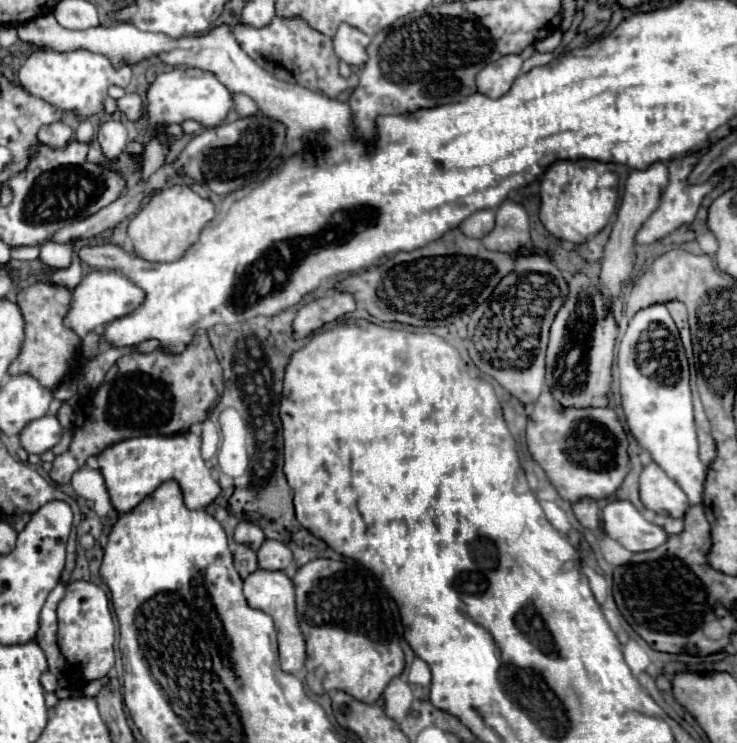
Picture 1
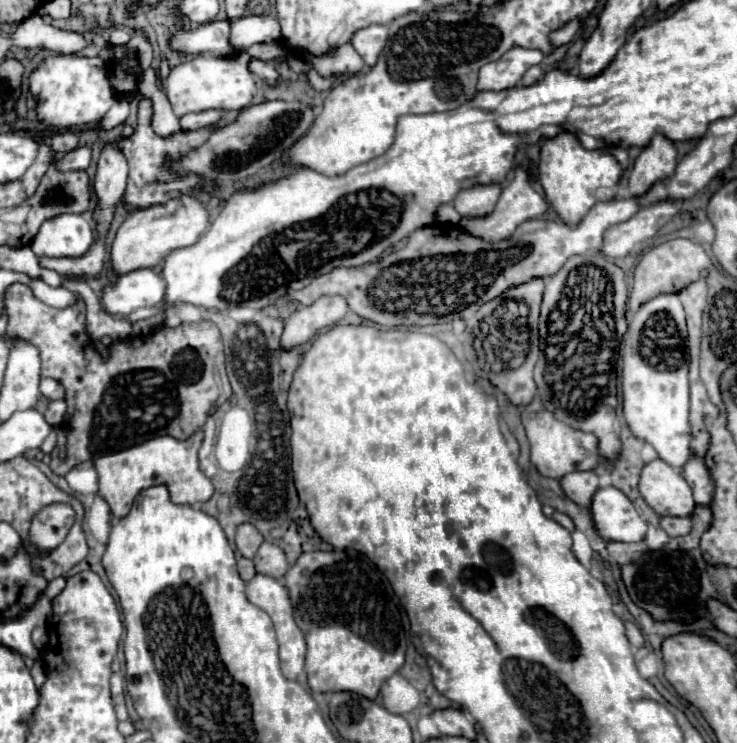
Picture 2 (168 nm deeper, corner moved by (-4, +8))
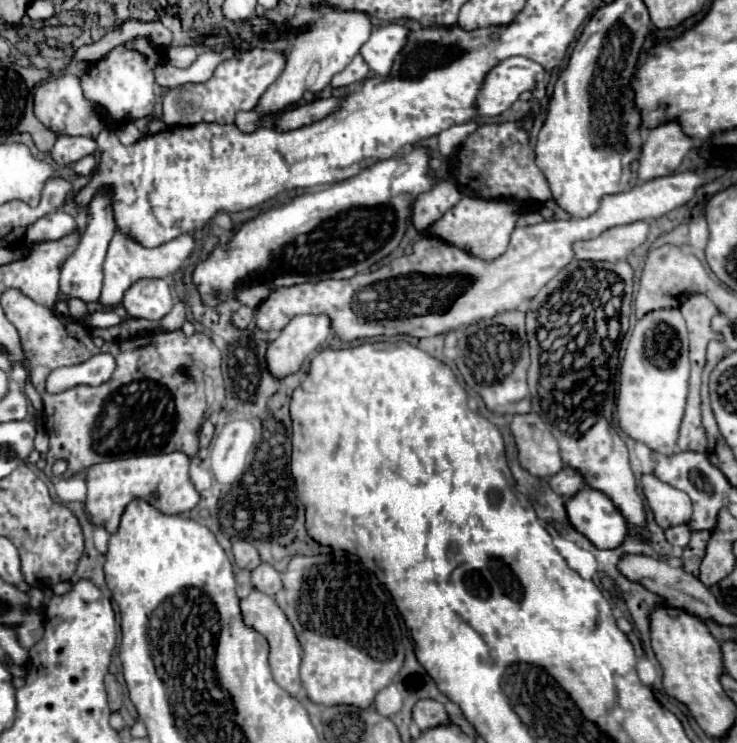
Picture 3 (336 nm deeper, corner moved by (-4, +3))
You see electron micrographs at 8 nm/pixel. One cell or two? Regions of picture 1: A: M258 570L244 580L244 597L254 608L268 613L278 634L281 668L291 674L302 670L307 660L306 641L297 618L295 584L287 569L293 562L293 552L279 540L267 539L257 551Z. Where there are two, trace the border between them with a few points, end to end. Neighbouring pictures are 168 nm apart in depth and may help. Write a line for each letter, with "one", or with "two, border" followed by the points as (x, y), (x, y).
A: two, border (259, 568), (283, 569), (286, 571)

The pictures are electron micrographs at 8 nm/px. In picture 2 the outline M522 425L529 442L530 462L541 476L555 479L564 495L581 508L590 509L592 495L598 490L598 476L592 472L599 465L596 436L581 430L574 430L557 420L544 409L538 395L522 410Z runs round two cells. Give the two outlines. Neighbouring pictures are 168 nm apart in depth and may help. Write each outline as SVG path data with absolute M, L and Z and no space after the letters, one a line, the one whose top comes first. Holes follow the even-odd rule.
M538 395L522 410L522 425L529 442L530 462L541 476L560 481L569 472L595 470L601 461L596 436L574 430L544 409Z
M592 470L569 472L558 483L568 499L587 509L590 509L592 495L599 489L598 476Z

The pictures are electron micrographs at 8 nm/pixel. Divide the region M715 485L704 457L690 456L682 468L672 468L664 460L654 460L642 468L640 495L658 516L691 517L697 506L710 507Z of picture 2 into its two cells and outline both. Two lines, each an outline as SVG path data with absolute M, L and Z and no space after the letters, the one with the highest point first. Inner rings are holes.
M690 456L679 471L692 488L695 504L710 507L715 485L711 480L711 474L709 468L706 467L704 457Z
M654 460L642 468L640 495L658 516L691 517L697 504L692 488L680 474L664 460Z

